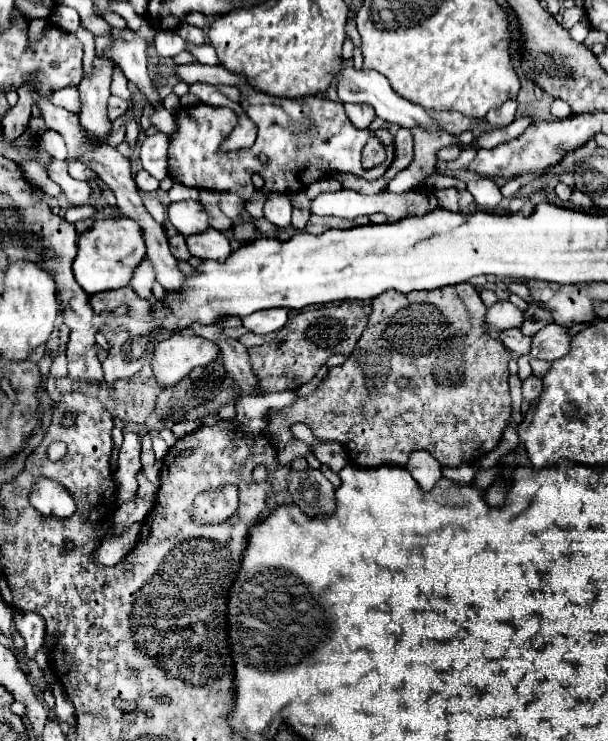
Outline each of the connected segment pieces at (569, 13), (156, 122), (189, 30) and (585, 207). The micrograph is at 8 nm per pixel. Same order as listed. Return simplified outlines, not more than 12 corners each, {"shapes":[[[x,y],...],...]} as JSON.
{"shapes":[[[582,7],[566,9],[562,27],[570,29],[584,17]],[[156,109],[152,127],[168,137],[176,131],[174,113]],[[182,23],[178,35],[185,41],[202,45],[205,32],[188,23]],[[574,191],[570,201],[574,209],[590,211],[592,199],[582,191]]]}

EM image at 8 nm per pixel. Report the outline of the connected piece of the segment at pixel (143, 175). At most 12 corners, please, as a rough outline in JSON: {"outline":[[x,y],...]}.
{"outline":[[138,171],[136,185],[140,191],[156,191],[160,181],[146,171]]}

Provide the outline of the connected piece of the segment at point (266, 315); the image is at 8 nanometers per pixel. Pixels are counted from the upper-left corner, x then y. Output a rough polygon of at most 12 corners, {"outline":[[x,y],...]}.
{"outline":[[288,309],[256,311],[242,319],[252,333],[276,333]]}

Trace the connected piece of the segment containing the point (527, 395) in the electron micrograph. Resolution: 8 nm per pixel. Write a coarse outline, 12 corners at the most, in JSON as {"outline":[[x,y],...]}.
{"outline":[[536,375],[522,385],[524,401],[534,403],[542,391],[542,379]]}

